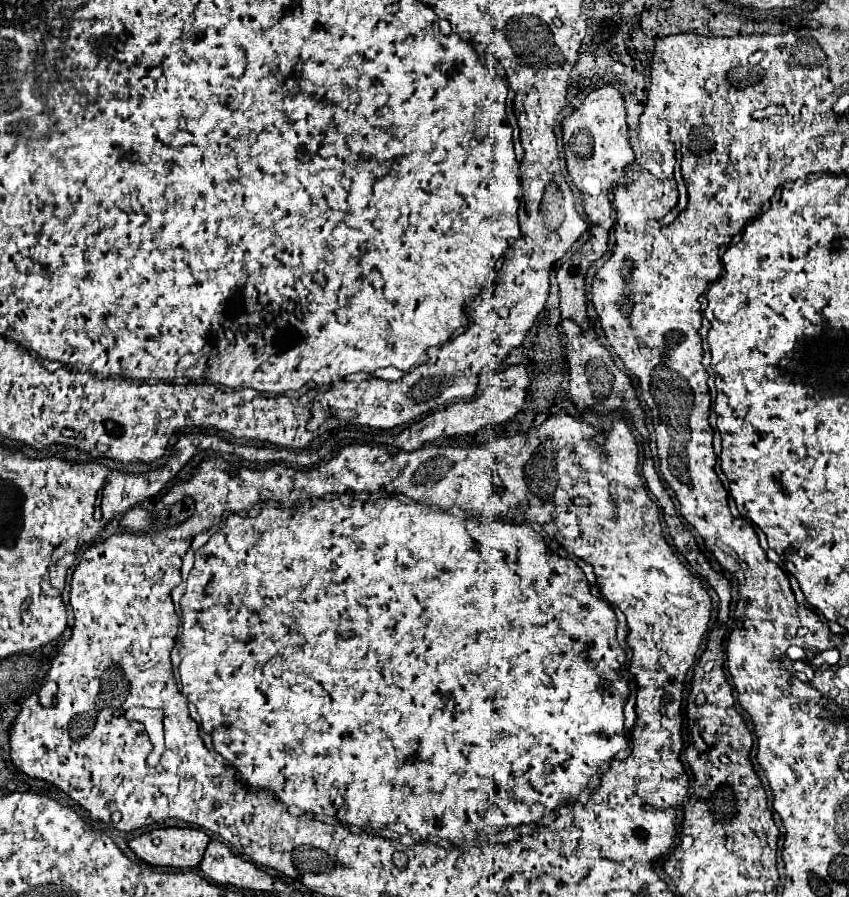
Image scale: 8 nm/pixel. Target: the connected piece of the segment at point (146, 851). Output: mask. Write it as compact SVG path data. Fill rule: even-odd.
M165 827L129 841L133 853L155 867L193 869L209 845L209 835L189 827Z

